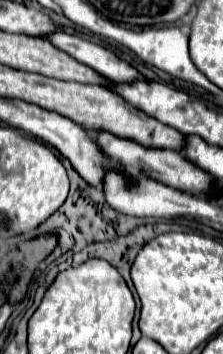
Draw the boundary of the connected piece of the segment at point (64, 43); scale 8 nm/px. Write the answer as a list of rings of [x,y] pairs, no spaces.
[[[55,31],[51,35],[43,35],[43,39],[51,41],[57,49],[65,51],[79,63],[85,63],[87,67],[95,69],[99,75],[103,75],[107,79],[121,81],[121,83],[131,83],[135,79],[143,79],[129,63],[121,61],[115,53],[111,53],[109,49],[105,49],[101,45],[95,45],[81,37],[69,35],[65,31]]]

